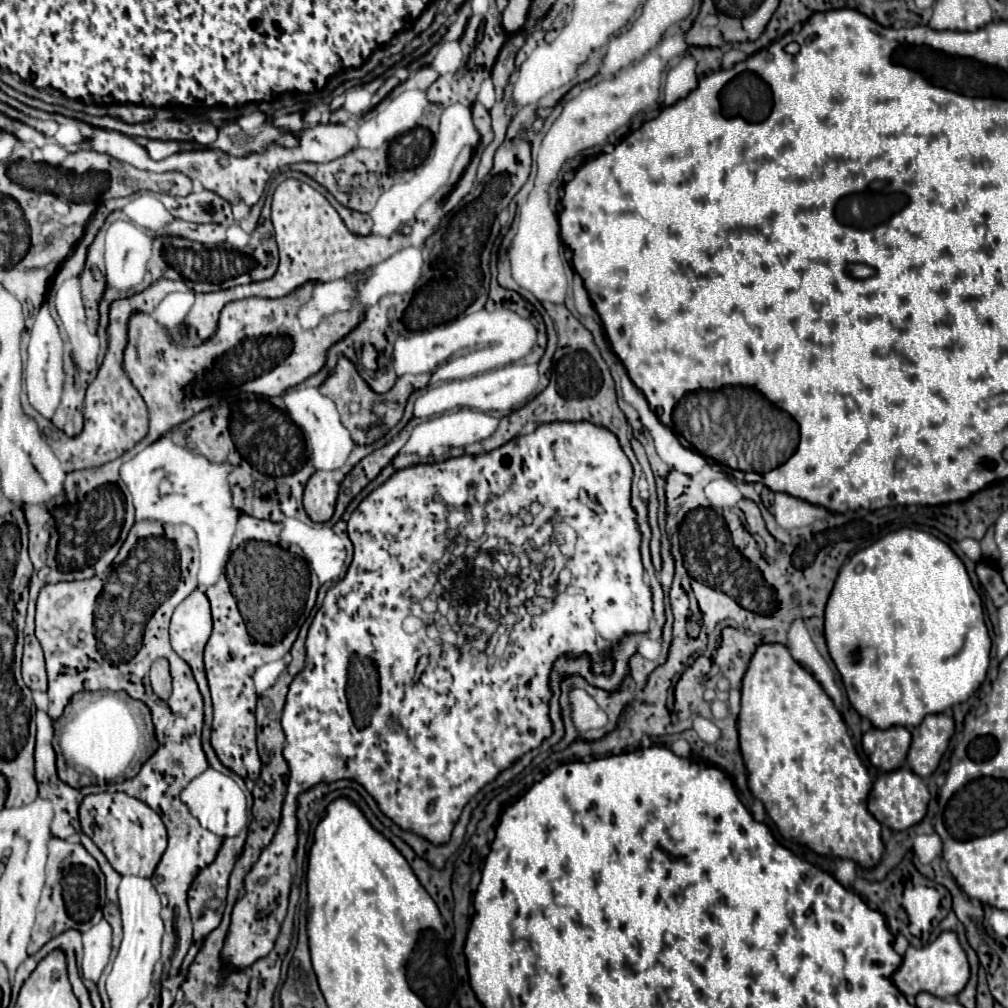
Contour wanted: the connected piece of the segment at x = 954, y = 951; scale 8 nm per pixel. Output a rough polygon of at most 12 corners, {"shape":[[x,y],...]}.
{"shape":[[954,932],[908,946],[892,980],[908,1000],[956,996],[970,976]]}

